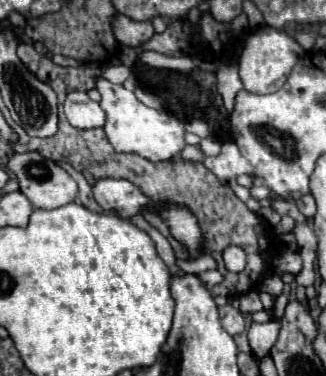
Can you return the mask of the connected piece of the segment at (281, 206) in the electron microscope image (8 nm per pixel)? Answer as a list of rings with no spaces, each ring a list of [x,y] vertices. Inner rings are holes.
[[[272,198],[272,208],[280,214],[280,216],[292,216],[296,222],[308,222],[300,210],[296,208],[294,202],[288,202],[288,200],[280,200],[280,198]]]

